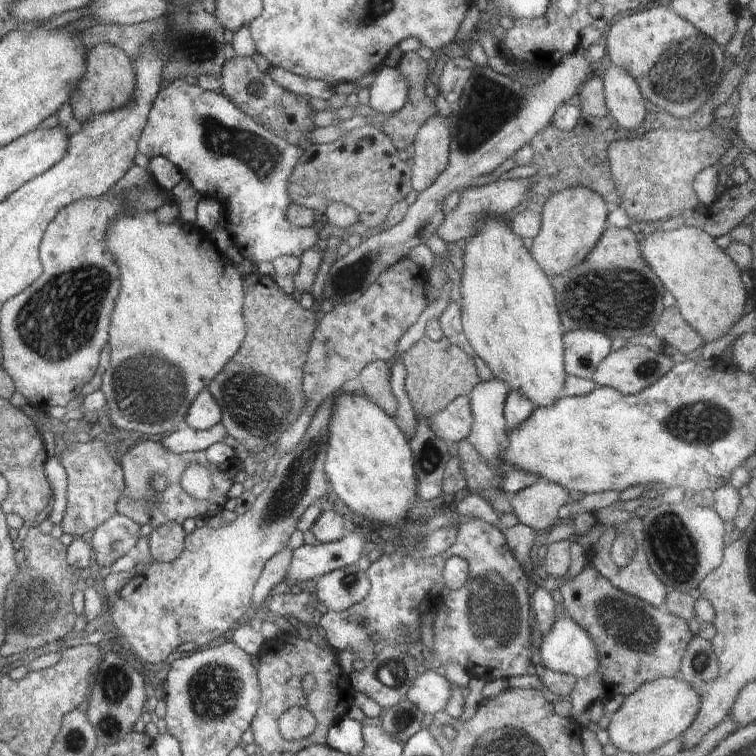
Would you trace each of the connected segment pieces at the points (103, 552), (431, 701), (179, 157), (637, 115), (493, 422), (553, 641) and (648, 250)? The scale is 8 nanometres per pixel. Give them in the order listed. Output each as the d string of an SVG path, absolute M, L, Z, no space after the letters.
M117 513L98 526L92 534L92 553L100 567L114 567L126 554L135 554L135 545L140 538L140 524Z
M433 667L421 668L412 686L408 688L407 699L423 714L434 715L444 711L452 694L452 686L444 673Z
M182 79L165 83L154 100L146 127L138 140L137 152L147 157L162 156L172 162L181 176L193 187L196 193L214 198L222 207L230 232L240 255L255 265L262 261L272 262L282 255L302 256L314 245L322 245L324 233L319 228L300 227L288 222L286 213L292 200L288 190L288 178L294 170L304 148L294 146L272 134L262 125L239 110L222 93L209 92L199 85L190 85Z
M616 66L605 73L603 87L609 114L621 128L638 128L646 115L646 107L636 80L624 68Z
M494 376L492 379L481 381L468 395L474 422L472 422L472 430L470 430L467 438L488 465L493 465L494 462L500 461L502 452L508 446L508 428L503 415L503 408L510 391L510 386L506 382L502 382L500 378Z
M566 616L566 618L554 622L550 632L543 636L540 648L536 653L542 668L571 674L577 679L588 678L596 672L598 658L596 658L595 644L592 642L592 638L586 634L586 630L582 630L582 626L576 624L572 618Z
M683 225L673 230L658 229L639 237L638 252L674 294L681 317L705 343L725 335L752 305L751 295L742 282L738 265L704 230Z

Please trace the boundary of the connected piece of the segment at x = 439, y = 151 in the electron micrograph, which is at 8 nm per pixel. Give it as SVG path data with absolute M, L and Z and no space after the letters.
M440 114L432 116L430 120L426 120L414 141L414 164L411 167L411 187L415 193L424 192L426 188L430 188L443 170L448 166L448 152L450 146L450 117L440 118Z

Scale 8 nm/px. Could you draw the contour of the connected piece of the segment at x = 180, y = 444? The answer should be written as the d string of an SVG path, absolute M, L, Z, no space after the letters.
M183 422L170 435L163 436L161 442L168 451L190 453L206 451L210 446L223 442L226 435L227 433L221 423L209 430L196 431Z

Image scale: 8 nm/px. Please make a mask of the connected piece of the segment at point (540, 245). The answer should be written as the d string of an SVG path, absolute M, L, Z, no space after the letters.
M586 186L565 187L564 190L549 195L541 207L540 232L538 236L533 238L532 242L534 244L532 244L532 248L529 250L532 258L538 262L538 266L551 278L573 269L574 266L584 261L588 254L592 252L598 239L608 227L607 216L610 210L611 207L608 206L605 200Z

